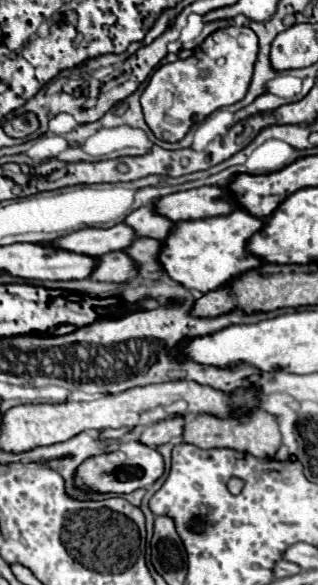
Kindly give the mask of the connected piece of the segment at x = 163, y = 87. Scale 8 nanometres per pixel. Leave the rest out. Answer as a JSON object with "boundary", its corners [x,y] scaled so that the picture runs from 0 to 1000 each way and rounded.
{"boundary":[[[714,44],[695,51],[676,51],[670,58],[657,58],[632,79],[619,79],[594,99],[582,103],[550,103],[538,109],[500,113],[462,150],[443,161],[443,181],[456,191],[456,205],[469,212],[469,219],[481,222],[481,229],[500,239],[525,239],[525,243],[557,243],[569,239],[588,222],[626,209],[638,209],[664,191],[676,191],[682,185],[720,181],[752,174],[789,140],[796,130],[796,109],[808,103],[808,58],[777,48],[777,44]]]}

